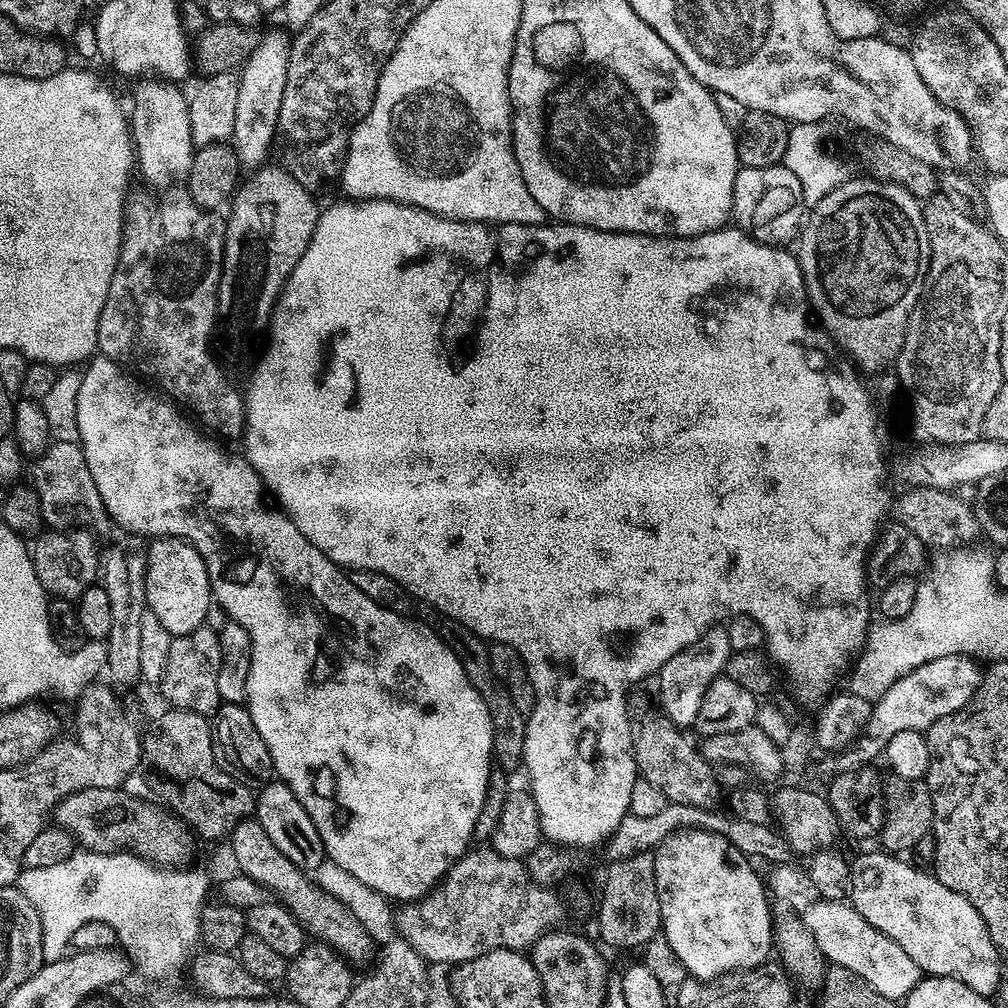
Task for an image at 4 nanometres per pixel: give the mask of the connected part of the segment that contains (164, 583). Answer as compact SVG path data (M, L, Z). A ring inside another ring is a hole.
M156 538L149 544L152 545L149 546L148 552L146 551L146 559L144 561L144 594L148 599L147 611L155 614L158 622L162 622L162 626L166 626L166 630L172 637L190 634L205 623L207 610L214 602L204 560L198 554L198 550L194 550L184 540Z

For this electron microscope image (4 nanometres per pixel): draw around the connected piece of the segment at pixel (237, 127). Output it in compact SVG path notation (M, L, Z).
M287 31L268 32L261 40L255 41L242 64L240 80L235 85L237 114L234 118L230 143L236 150L236 157L245 169L255 170L265 163L268 146L273 145L276 136L277 116L280 113L282 90L286 86L288 49L290 36Z

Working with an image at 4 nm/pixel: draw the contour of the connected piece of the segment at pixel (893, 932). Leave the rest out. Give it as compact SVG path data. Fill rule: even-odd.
M879 854L864 869L861 870L860 876L853 875L850 880L850 904L856 909L858 914L862 914L862 918L866 918L878 931L892 937L894 942L898 942L898 946L902 946L902 950L906 950L906 954L910 954L910 958L914 958L914 962L919 966L921 973L928 976L949 976L958 982L962 982L966 986L970 986L970 990L974 990L974 994L982 994L989 998L995 997L1000 990L1000 978L1002 969L1000 969L1001 949L997 948L996 943L990 938L986 922L982 918L982 914L978 914L978 910L974 910L974 906L962 894L958 894L954 890L950 890L950 886L942 886L942 882L937 880L931 871L923 872L920 868L915 868L912 864L907 864L904 858L897 858L892 854Z

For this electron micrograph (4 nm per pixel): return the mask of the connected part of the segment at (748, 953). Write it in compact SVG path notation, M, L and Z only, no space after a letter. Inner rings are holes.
M687 827L672 832L661 841L654 849L653 860L658 901L661 902L662 931L670 946L674 946L674 954L678 954L685 973L692 975L693 972L700 982L707 982L742 968L757 967L769 959L774 948L774 914L768 910L770 896L762 876L752 869L753 861L741 848L735 848L722 834Z

